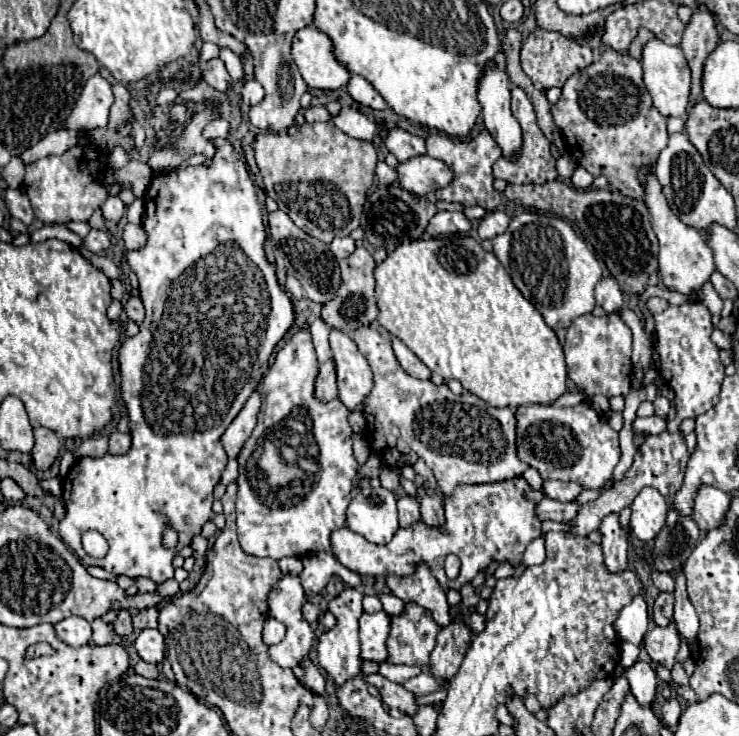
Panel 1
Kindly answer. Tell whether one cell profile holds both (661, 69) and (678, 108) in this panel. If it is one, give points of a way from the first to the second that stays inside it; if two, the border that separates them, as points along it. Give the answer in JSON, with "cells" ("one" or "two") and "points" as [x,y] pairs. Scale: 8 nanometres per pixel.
{"cells":"one","points":[[667,89]]}

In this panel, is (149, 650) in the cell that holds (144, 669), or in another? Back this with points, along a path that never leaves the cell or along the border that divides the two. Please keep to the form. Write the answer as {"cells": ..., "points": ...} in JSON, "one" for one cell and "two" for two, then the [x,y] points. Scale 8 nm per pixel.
{"cells":"two","points":[[137,658],[145,660],[146,662],[149,662],[153,665],[159,665]]}

